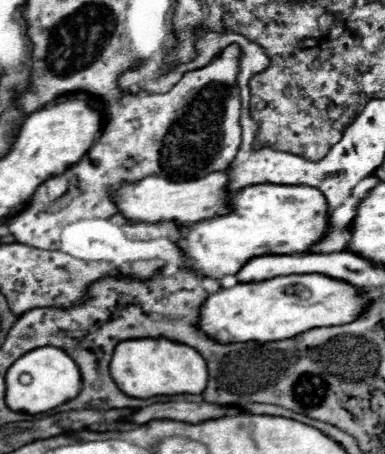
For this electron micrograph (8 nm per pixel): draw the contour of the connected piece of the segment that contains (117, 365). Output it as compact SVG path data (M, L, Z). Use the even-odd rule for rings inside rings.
M144 338L120 342L110 362L110 374L118 388L132 398L202 394L208 382L204 358L192 346L168 338Z

